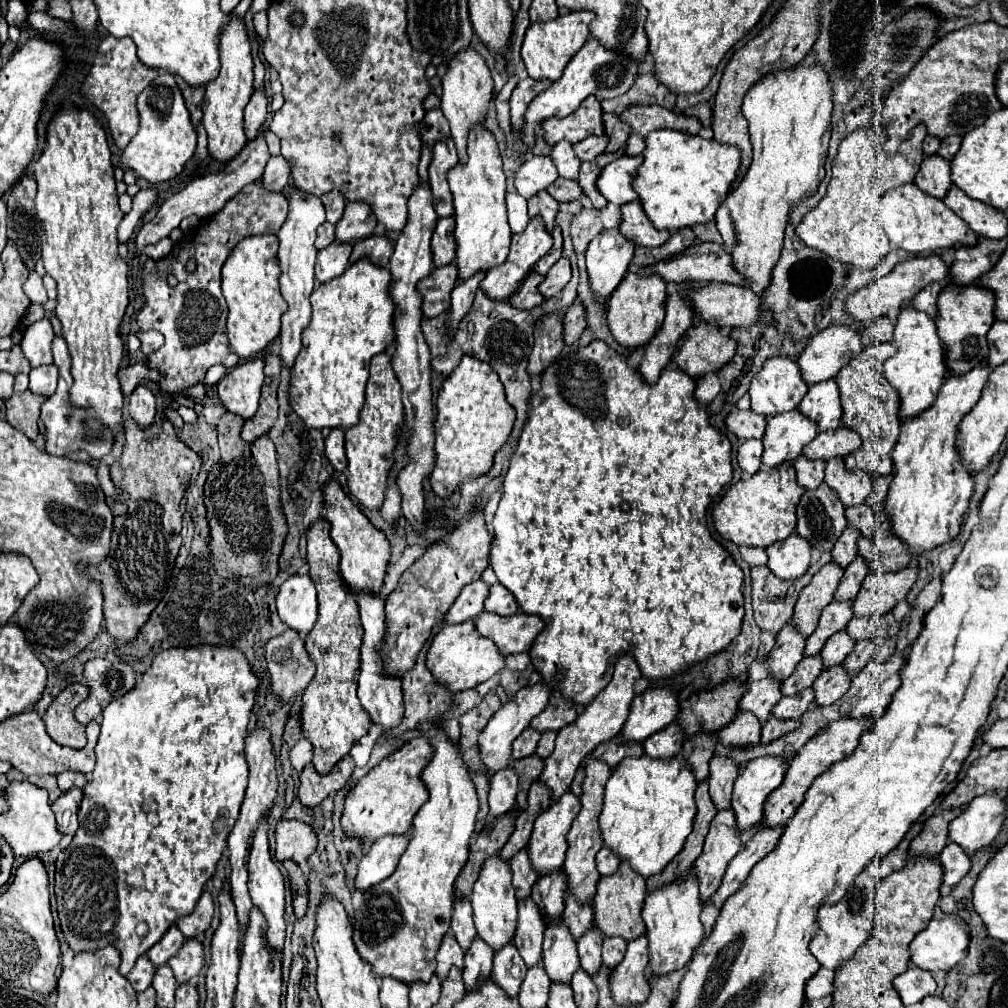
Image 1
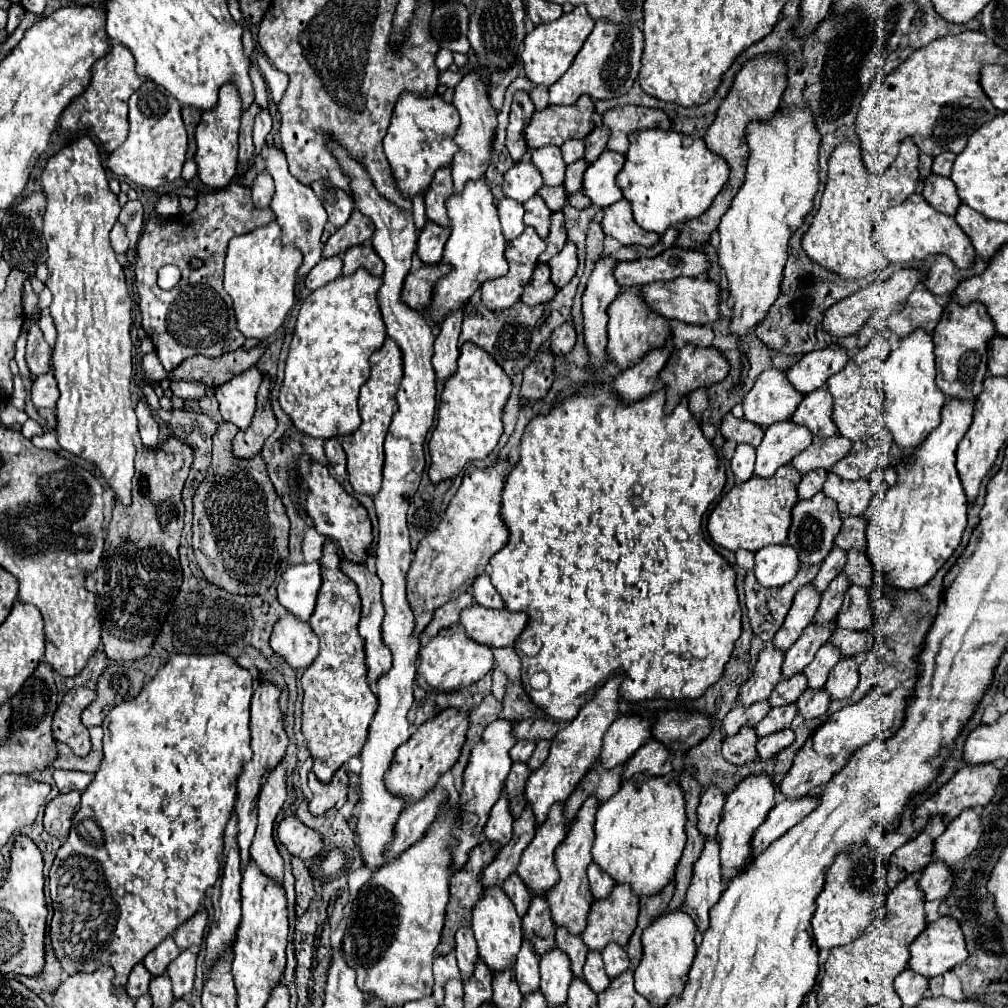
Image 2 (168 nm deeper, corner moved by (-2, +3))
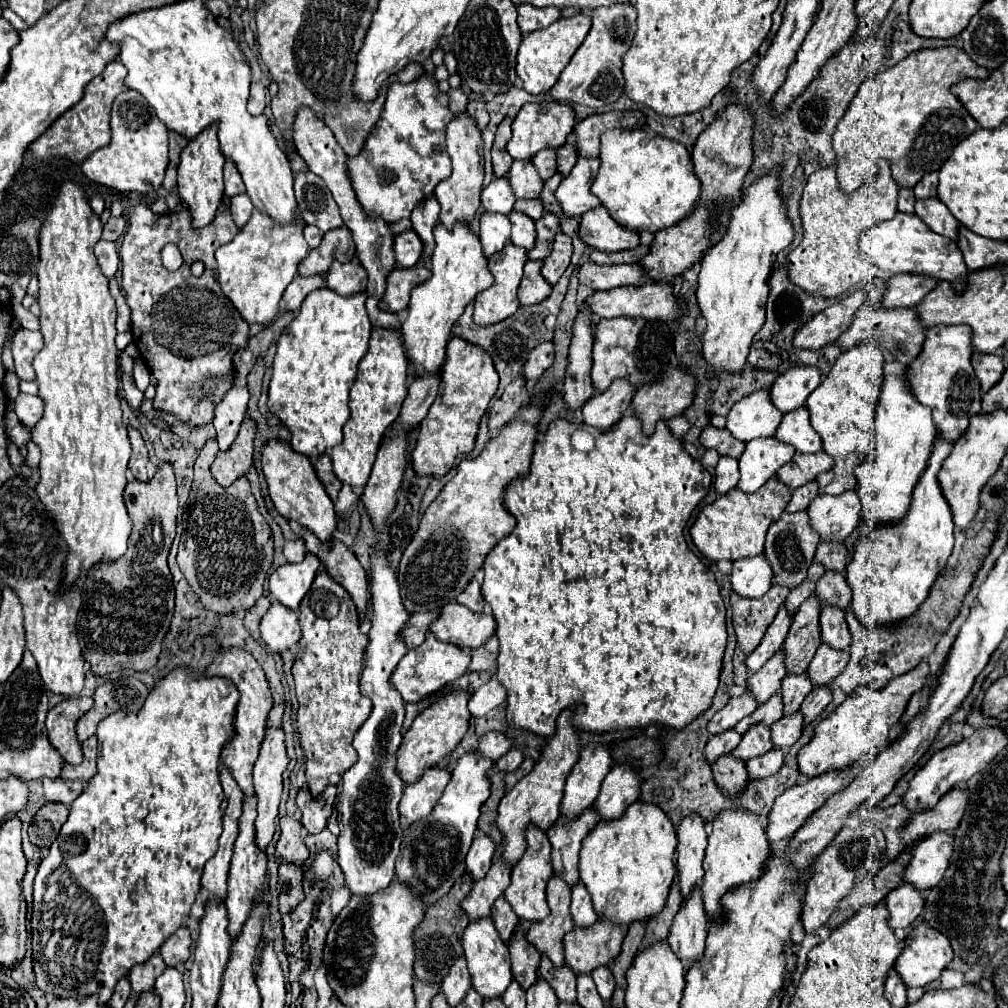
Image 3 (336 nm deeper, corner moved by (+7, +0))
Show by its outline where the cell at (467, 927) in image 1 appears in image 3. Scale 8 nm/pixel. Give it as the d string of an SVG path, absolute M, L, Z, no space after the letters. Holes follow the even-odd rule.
M459 957L459 959L451 965L447 977L443 979L441 991L445 993L447 1003L449 1003L451 1007L455 1007L455 1005L459 1005L459 1001L465 997L465 993L467 993L469 987L471 987L471 977L469 977L469 971L467 971L467 965L465 965L465 957Z

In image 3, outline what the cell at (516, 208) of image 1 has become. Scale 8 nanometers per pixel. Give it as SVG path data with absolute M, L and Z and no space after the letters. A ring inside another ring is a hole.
M483 213L481 215L481 229L479 237L483 241L483 253L491 257L493 253L501 251L511 237L511 221L503 213Z

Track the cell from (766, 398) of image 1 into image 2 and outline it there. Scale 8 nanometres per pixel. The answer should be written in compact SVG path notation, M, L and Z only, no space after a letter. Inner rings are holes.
M766 370L758 376L754 388L742 400L744 418L760 428L768 428L776 422L790 420L804 396L788 384L788 378L780 370Z

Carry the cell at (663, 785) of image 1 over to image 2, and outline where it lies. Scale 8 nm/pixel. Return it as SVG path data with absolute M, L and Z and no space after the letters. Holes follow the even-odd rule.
M648 740L624 764L622 780L630 780L636 774L650 778L634 778L632 782L624 782L614 798L604 802L596 812L592 860L616 884L628 884L636 896L658 894L664 886L668 886L668 882L672 882L676 864L686 844L684 794L678 782L668 784L670 778L666 774L670 774L670 770L672 752L656 740Z

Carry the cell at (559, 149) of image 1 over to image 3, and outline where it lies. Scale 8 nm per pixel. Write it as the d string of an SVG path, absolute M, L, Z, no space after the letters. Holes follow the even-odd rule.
M531 159L525 161L513 161L511 171L507 173L517 199L535 199L543 191L545 181L539 177L535 165Z

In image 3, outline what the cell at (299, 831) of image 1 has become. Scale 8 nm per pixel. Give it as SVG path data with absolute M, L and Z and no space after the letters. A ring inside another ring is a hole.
M291 817L279 819L281 837L277 841L277 853L295 865L303 865L309 859L309 849L303 843L303 825Z

